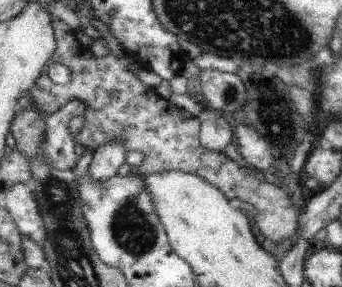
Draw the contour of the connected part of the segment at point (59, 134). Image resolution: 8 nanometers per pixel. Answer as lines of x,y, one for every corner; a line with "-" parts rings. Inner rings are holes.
76,99
46,118
48,132
44,134
46,142
44,142
45,148
42,148
42,153
46,153
46,159
52,161
54,167
60,170
76,168
80,147
78,139
72,137
72,132
68,131
68,122
74,116
84,115
86,108
88,108
86,101

